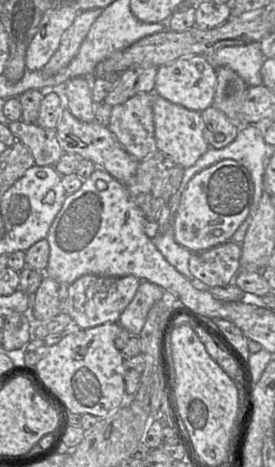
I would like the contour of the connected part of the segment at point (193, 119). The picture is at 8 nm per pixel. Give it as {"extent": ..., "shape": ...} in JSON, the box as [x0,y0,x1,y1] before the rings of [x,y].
{"extent":[152,94,209,169],"shape":[[[157,94],[153,96],[152,111],[157,149],[169,155],[176,165],[186,169],[194,165],[209,149],[203,134],[203,121],[200,112],[171,103]]]}

